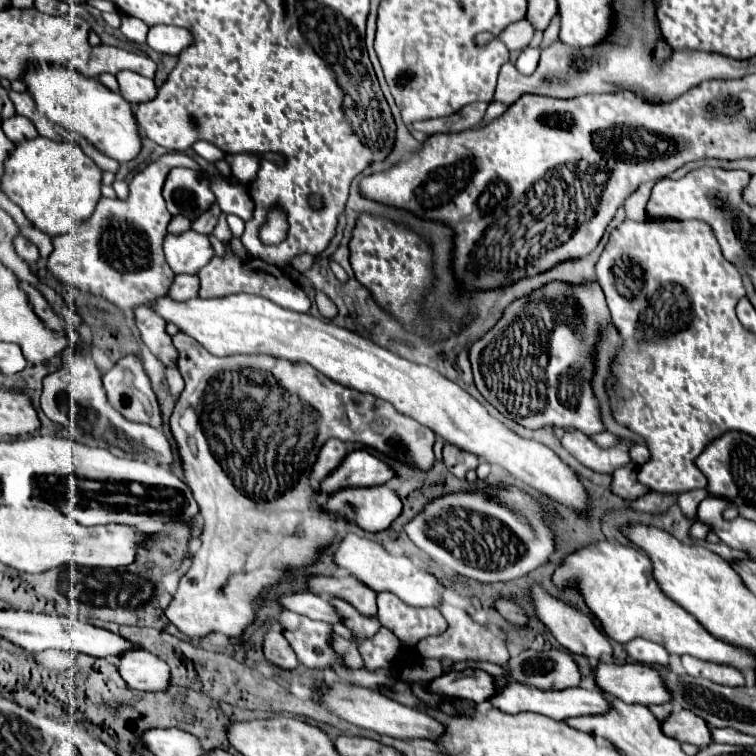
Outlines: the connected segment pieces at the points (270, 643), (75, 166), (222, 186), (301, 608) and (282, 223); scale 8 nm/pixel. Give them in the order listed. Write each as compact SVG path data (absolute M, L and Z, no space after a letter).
M268 629L268 633L264 635L262 649L264 649L266 659L282 669L294 669L298 665L290 643L278 629Z
M36 137L18 143L6 159L2 189L24 211L36 229L48 235L74 231L74 223L88 219L94 211L102 187L102 169L74 141L52 141Z
M208 175L208 179L212 181L212 191L216 195L216 203L220 205L220 209L224 213L234 213L238 217L242 217L244 221L252 219L252 209L254 203L246 191L246 187L242 185L230 185L224 181L222 175Z
M282 593L278 597L278 603L284 609L306 615L314 621L326 621L326 623L340 623L342 621L338 611L316 593Z
M280 209L270 211L268 223L260 229L260 239L267 245L279 244L286 237L286 215Z

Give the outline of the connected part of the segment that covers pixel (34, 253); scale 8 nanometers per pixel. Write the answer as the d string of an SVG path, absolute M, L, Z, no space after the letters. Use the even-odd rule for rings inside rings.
M18 235L18 237L14 239L14 251L16 251L16 255L18 255L20 259L24 259L26 263L34 263L34 261L38 259L38 247L36 247L32 241L28 241L26 237L22 237L22 235Z

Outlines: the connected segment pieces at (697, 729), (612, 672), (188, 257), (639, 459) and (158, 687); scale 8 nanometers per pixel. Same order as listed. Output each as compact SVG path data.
M674 711L666 721L662 721L662 731L678 741L686 741L696 747L706 747L712 743L710 725L690 711Z
M598 663L594 669L594 685L608 695L622 699L624 703L666 703L666 687L662 687L660 673L648 665L616 665L616 663Z
M192 229L182 235L168 235L164 241L164 253L176 275L196 275L214 257L210 239Z
M634 445L630 449L630 457L634 463L646 463L650 459L650 451L646 445Z
M130 649L120 655L120 677L140 691L164 691L168 683L168 665L144 649Z

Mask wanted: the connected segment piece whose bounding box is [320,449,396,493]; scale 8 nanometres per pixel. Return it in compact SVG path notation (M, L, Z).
M356 449L346 455L342 465L322 483L322 493L334 493L342 487L372 487L394 477L394 469L366 449Z

